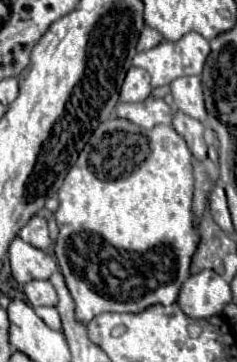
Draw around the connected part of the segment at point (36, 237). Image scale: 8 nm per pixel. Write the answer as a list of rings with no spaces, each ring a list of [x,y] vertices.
[[[33,215],[29,219],[29,223],[19,231],[19,235],[23,241],[37,245],[37,249],[47,249],[53,243],[49,237],[49,231],[47,231],[47,219],[43,219],[39,215]]]

